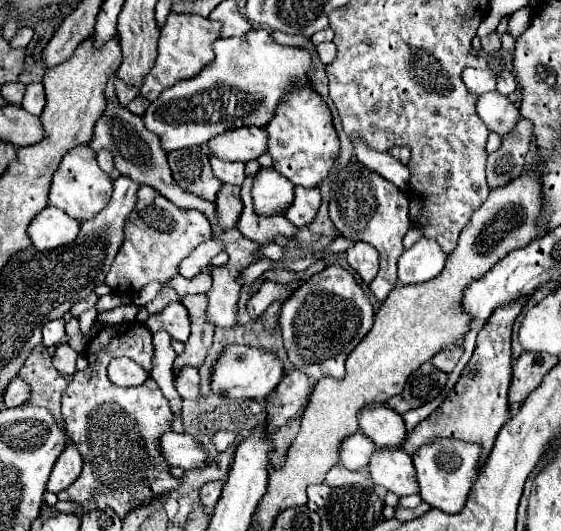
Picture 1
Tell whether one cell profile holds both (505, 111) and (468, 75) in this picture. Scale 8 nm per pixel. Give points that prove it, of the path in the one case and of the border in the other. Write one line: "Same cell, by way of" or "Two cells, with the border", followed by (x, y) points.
Two cells, with the border (478, 95), (482, 95), (486, 92), (496, 90)

